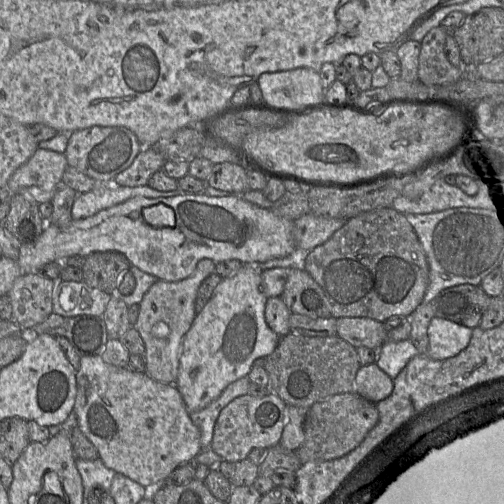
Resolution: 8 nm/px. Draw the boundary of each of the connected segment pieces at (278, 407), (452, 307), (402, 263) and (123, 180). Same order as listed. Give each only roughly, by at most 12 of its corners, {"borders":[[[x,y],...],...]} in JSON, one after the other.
{"borders":[[[246,394],[221,410],[211,442],[225,461],[277,445],[287,404]],[[478,285],[442,290],[434,317],[474,329],[492,299]],[[393,207],[348,219],[300,264],[334,318],[422,303],[429,266]],[[144,147],[114,185],[145,186],[161,170],[165,156]]]}

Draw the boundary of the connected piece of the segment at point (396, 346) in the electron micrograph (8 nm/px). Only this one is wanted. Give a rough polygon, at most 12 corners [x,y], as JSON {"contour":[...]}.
{"contour":[[410,338],[387,340],[376,364],[395,379],[419,353]]}

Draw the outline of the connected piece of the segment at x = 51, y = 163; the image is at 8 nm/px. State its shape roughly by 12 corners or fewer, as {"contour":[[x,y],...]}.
{"contour":[[38,148],[8,180],[14,194],[37,186],[54,191],[66,156]]}

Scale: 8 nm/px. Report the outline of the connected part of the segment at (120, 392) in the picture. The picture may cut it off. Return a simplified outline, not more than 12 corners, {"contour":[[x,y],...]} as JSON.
{"contour":[[80,357],[73,411],[152,490],[201,452],[176,383]]}

